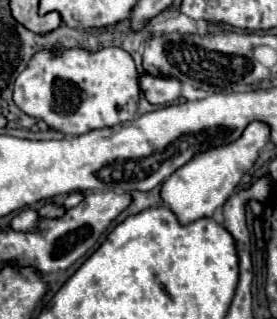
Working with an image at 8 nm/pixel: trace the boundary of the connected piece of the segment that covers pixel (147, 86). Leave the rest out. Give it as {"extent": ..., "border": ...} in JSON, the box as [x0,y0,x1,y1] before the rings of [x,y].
{"extent":[139,74,181,106],"border":[[[143,74],[139,78],[139,86],[145,94],[145,98],[155,106],[165,106],[169,102],[175,102],[181,96],[181,82],[175,80],[175,76],[149,76]]]}

